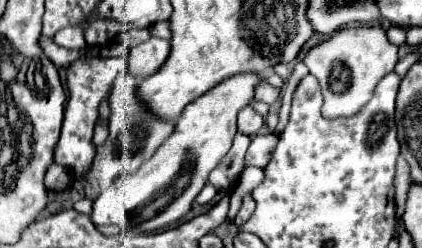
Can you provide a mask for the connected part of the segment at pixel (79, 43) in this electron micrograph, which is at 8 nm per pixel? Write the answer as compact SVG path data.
M75 25L75 27L63 27L59 33L55 33L53 41L65 49L83 49L87 47L85 37L83 37L83 27Z

